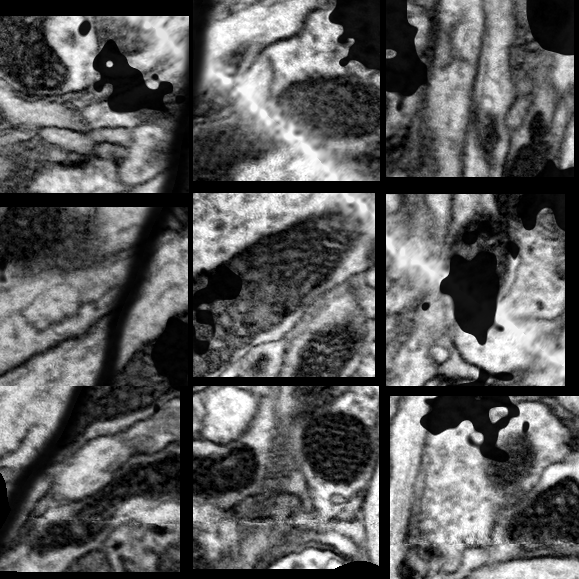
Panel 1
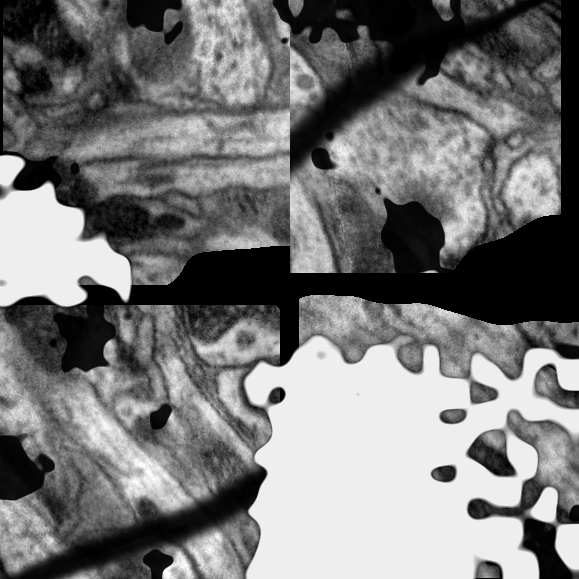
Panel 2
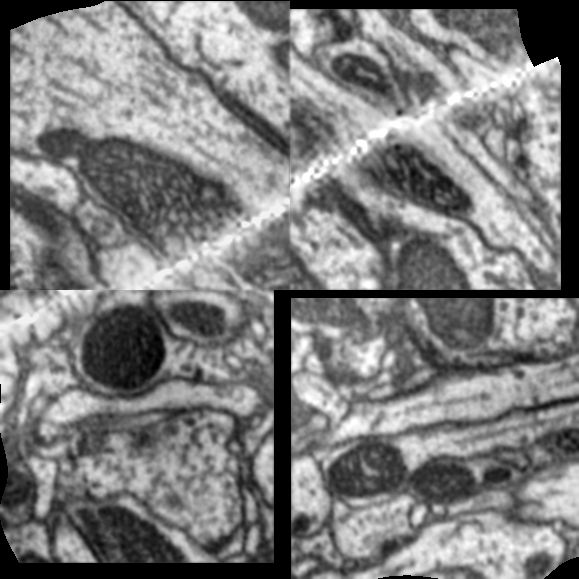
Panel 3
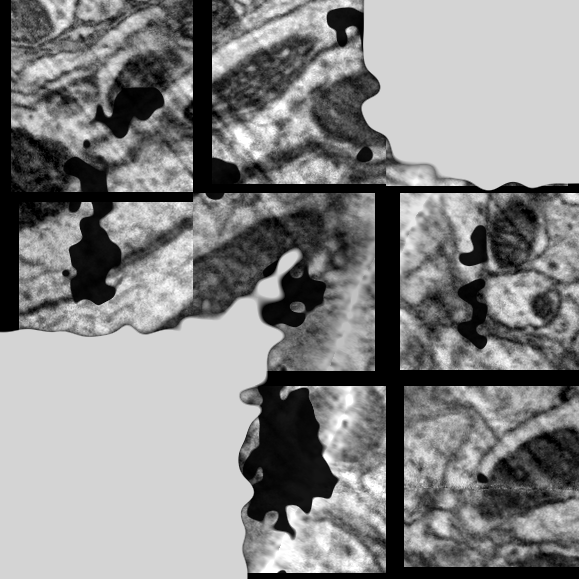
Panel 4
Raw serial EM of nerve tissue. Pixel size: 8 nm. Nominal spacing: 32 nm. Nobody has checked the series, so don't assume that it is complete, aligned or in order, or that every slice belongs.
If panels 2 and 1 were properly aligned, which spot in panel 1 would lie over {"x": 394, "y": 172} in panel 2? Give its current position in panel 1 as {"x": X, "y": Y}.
{"x": 482, "y": 483}

